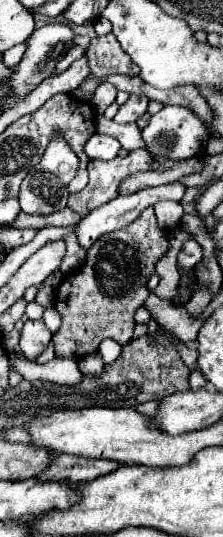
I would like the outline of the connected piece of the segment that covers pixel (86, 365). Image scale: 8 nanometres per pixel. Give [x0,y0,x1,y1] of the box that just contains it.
[78,353,104,375]

